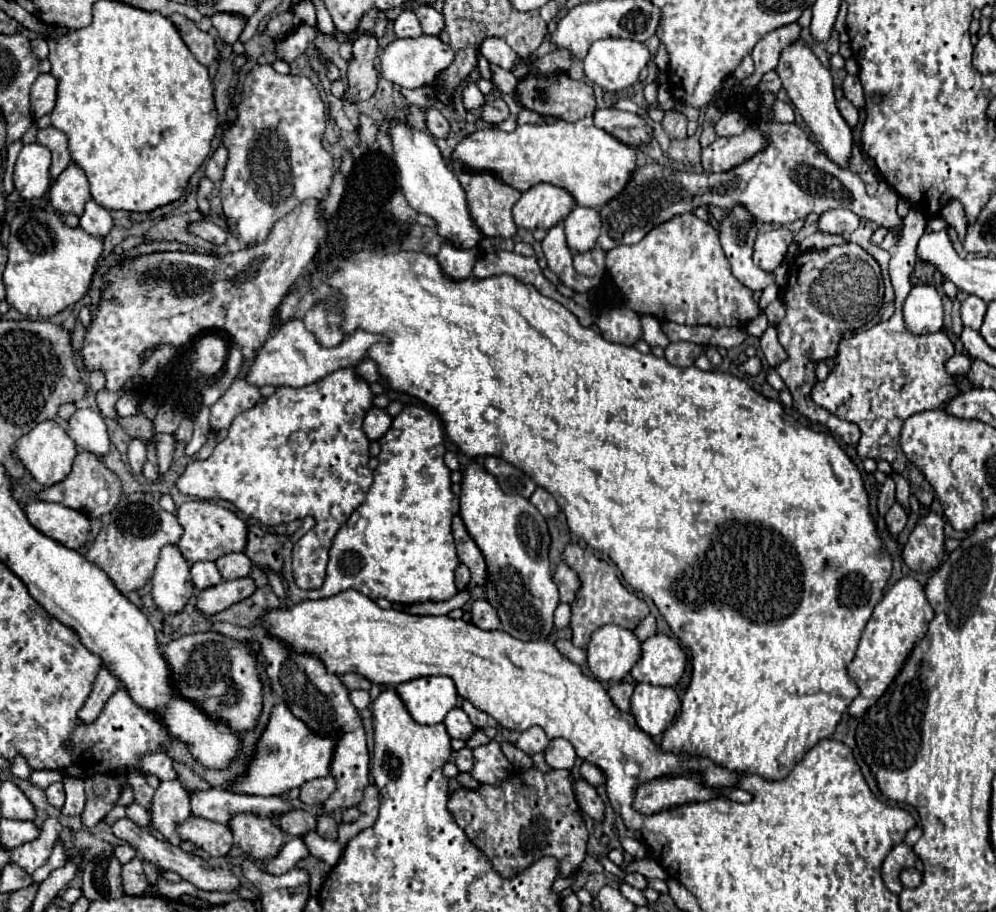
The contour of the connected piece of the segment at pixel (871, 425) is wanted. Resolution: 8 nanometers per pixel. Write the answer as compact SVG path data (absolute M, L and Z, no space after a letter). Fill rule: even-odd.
M910 209L910 213L904 217L902 239L892 249L892 259L888 267L888 275L896 293L894 315L888 321L878 323L870 329L854 331L842 337L834 369L826 381L818 381L812 387L812 399L816 405L824 407L832 415L856 423L862 431L860 443L856 447L858 457L860 459L872 457L876 461L886 459L892 465L894 473L900 473L902 477L908 479L910 489L918 497L918 501L924 507L930 507L934 499L934 489L922 477L920 469L906 459L900 447L900 431L904 421L914 413L926 409L942 409L946 399L952 399L958 389L954 377L948 375L944 369L944 361L954 355L954 345L948 339L948 335L944 331L914 335L906 327L902 315L902 305L910 293L910 273L914 271L916 245L918 239L924 235L924 231L926 231L926 217L920 211ZM898 375L904 375L906 383L900 391L894 391L892 381Z

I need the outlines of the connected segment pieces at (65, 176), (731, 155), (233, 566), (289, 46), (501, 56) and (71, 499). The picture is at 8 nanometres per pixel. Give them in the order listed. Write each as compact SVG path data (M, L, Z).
M70 163L52 183L48 197L50 197L50 203L54 205L54 209L78 215L78 211L82 211L86 199L90 199L88 179L86 179L86 173L82 171L82 167L78 167L76 163Z
M748 125L742 135L736 137L718 137L712 145L702 149L702 169L708 173L728 171L742 161L750 159L754 153L758 153L766 145L766 139L762 133Z
M244 553L224 555L222 559L216 561L216 565L218 565L218 571L222 573L222 577L226 581L248 577L250 575L250 569L252 569L252 563L250 563L250 559Z
M300 25L294 33L290 33L284 41L280 41L278 45L276 45L276 49L278 49L278 53L280 53L280 57L284 59L284 61L294 61L298 55L302 55L306 49L308 49L308 45L312 43L312 39L318 35L318 29L314 29L314 27L308 27L308 25Z
M484 37L480 43L480 53L490 61L498 63L502 69L512 69L514 63L520 59L504 39L500 37Z
M82 451L76 455L72 471L62 483L56 483L38 493L38 499L42 499L42 501L52 501L52 503L60 503L60 505L78 509L92 519L112 513L114 507L118 505L120 497L122 497L122 483L118 479L118 475L112 473L96 455L90 455L88 451Z

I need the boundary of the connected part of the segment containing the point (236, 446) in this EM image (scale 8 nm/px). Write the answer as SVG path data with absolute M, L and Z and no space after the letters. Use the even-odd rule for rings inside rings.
M352 367L338 369L320 379L316 385L306 385L302 389L278 387L276 393L264 403L234 417L226 439L214 447L208 459L192 459L186 465L186 471L178 477L176 487L180 493L198 499L226 499L242 513L258 519L264 525L278 525L282 521L312 515L316 519L316 527L312 535L306 535L306 541L314 537L314 543L306 543L302 539L302 553L292 555L292 567L298 587L318 589L326 577L328 549L336 531L342 527L342 523L346 523L354 507L362 503L372 483L372 471L368 469L370 441L362 431L362 421L374 407L372 399L374 395L370 385Z

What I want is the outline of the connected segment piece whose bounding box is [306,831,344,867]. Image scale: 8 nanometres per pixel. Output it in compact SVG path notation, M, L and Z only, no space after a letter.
M310 831L306 833L306 845L310 847L310 853L318 859L322 859L324 863L328 863L330 867L334 867L342 855L342 845L338 841L328 841L328 839L322 839L318 837L316 831Z

